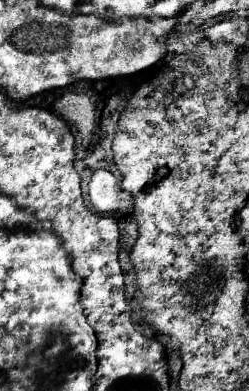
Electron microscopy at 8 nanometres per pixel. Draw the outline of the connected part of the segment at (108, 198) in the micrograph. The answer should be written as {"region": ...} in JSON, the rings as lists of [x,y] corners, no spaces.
{"region":[[[96,171],[88,185],[88,197],[98,213],[112,213],[124,207],[124,191],[120,189],[118,177],[110,171]]]}

